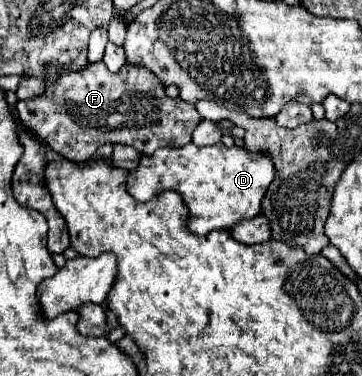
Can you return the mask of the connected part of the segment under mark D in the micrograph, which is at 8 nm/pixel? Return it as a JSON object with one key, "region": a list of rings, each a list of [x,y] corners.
{"region":[[[189,142],[187,146],[183,146],[179,150],[157,150],[153,156],[143,156],[139,170],[129,172],[127,190],[139,202],[149,202],[151,198],[159,196],[163,190],[179,192],[183,196],[185,206],[191,212],[189,230],[199,236],[205,236],[211,230],[229,230],[241,220],[255,218],[261,212],[261,200],[263,200],[269,184],[273,182],[273,176],[275,176],[275,166],[273,166],[271,158],[265,154],[253,154],[239,146],[227,148],[223,144],[213,144],[213,146],[203,148],[203,146]]]}

